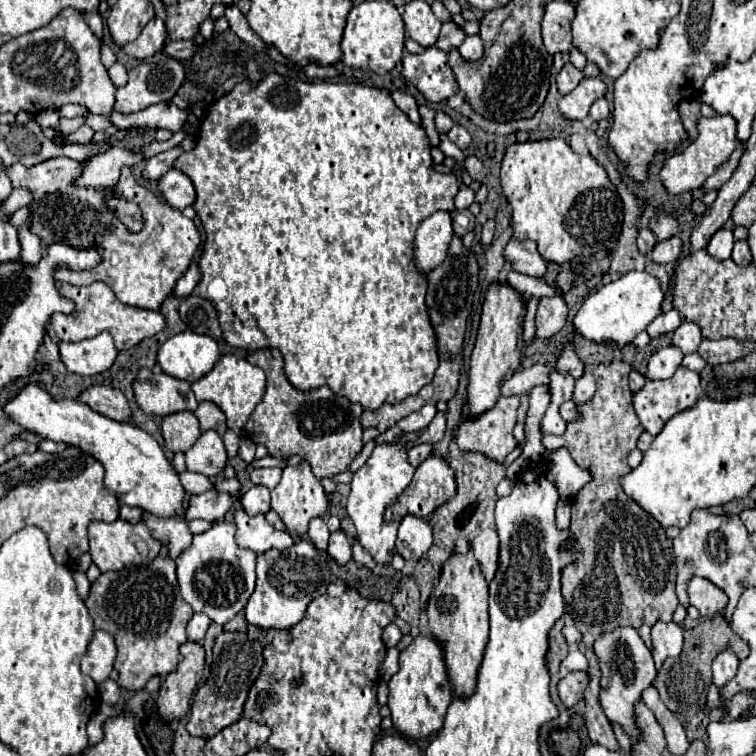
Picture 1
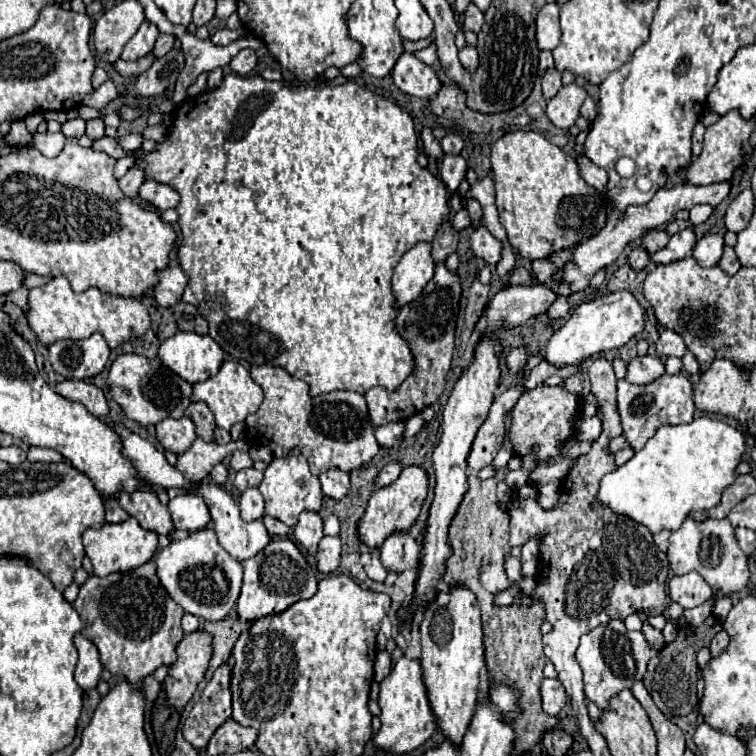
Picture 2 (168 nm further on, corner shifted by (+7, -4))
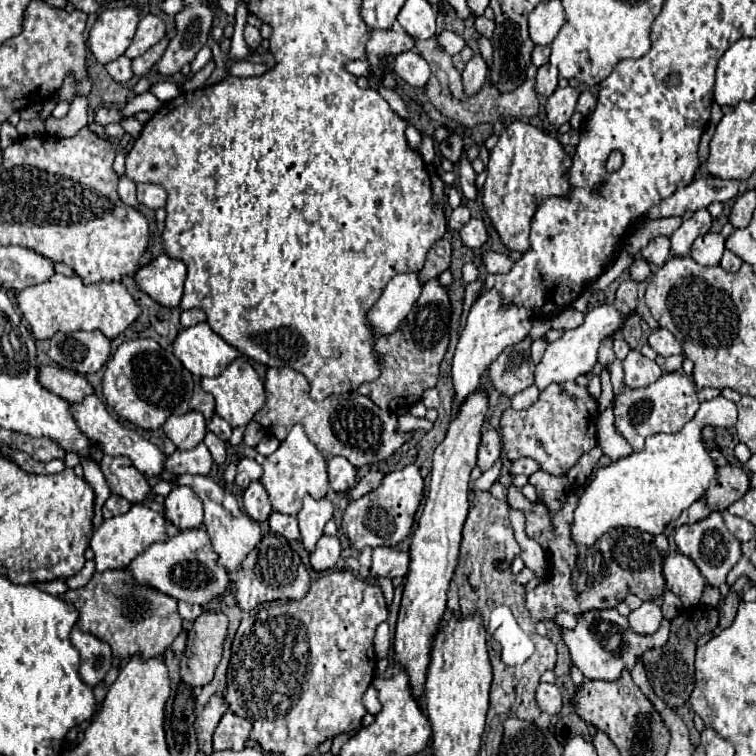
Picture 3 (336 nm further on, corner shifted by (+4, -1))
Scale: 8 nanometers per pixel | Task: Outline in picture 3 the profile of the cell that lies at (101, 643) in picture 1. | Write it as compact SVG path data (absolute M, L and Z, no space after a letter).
M77 627L71 631L71 643L81 653L81 667L79 667L81 679L89 687L95 687L97 683L103 681L103 677L111 669L113 655L109 645L91 633L79 631Z

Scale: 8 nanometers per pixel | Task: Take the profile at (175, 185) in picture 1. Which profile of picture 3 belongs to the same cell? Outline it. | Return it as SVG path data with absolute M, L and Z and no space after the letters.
M139 183L137 201L151 209L159 209L159 207L165 207L165 203L167 203L167 191L163 191L163 187L159 187L155 183Z

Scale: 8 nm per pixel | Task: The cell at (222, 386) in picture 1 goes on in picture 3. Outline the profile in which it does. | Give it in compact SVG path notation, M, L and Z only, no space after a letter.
M237 357L235 361L231 361L227 365L227 369L211 379L201 379L201 387L203 391L211 393L215 397L215 413L221 415L231 427L237 425L247 425L253 415L265 405L265 389L263 389L263 381L259 379L257 371L251 367L249 359L245 357Z

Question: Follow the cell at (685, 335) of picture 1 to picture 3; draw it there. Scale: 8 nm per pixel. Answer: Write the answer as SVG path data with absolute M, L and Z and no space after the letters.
M655 329L649 335L649 345L661 357L669 357L669 355L681 353L681 343L667 329Z

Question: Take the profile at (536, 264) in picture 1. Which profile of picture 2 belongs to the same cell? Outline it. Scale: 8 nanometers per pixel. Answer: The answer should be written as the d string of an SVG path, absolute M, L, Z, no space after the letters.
M482 224L472 230L472 234L470 234L470 248L472 248L472 252L478 258L486 260L488 264L496 264L500 260L502 244Z

